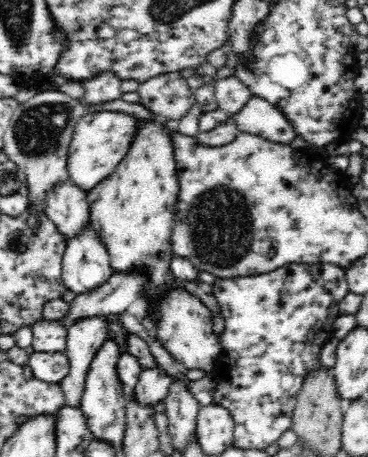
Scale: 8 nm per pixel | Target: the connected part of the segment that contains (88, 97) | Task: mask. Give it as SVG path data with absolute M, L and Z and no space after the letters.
M104 70L94 75L92 79L83 81L86 93L81 101L89 105L100 105L100 103L110 103L110 101L121 99L122 81L115 71Z

